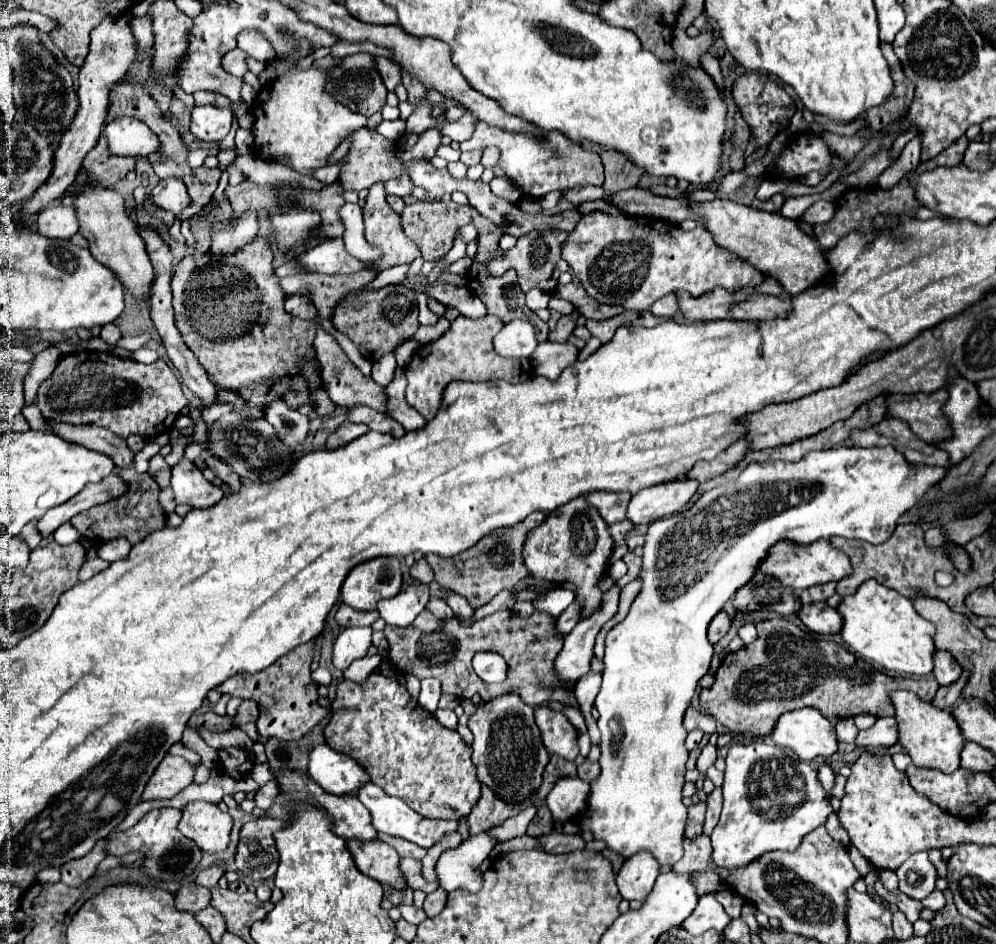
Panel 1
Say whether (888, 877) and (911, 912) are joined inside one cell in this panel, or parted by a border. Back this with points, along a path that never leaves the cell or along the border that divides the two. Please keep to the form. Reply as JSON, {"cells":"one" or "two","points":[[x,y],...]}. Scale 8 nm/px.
{"cells":"two","points":[[879,881],[882,881],[884,888],[886,888],[886,890],[889,890],[891,893],[896,893],[899,891]]}

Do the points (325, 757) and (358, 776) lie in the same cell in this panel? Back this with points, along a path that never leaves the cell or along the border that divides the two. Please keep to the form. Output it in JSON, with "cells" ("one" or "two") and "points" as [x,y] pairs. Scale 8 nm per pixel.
{"cells":"one","points":[[327,771],[345,767]]}

